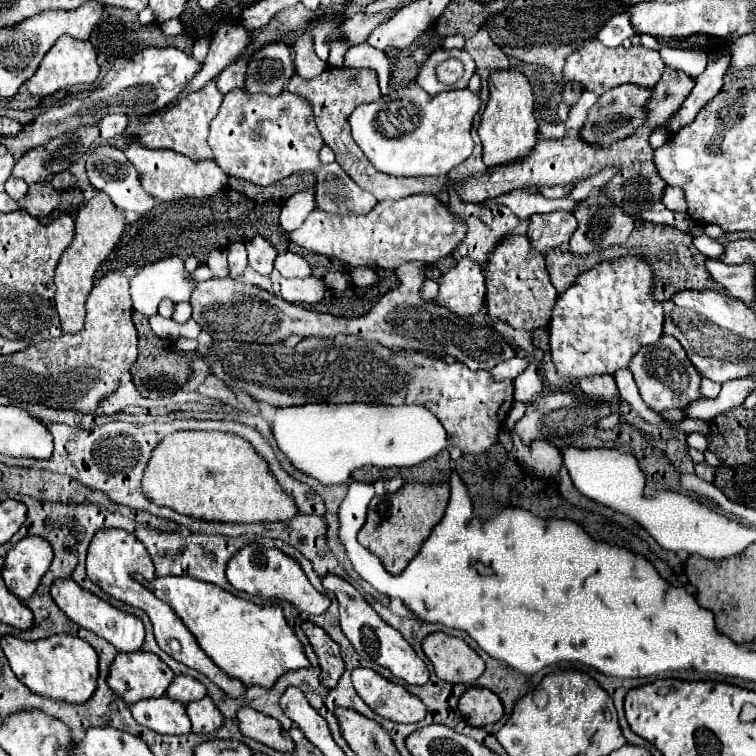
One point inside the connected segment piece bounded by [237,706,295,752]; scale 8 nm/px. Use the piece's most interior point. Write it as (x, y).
(253, 724)

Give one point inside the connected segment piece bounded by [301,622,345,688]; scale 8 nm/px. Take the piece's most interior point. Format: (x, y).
(327, 651)

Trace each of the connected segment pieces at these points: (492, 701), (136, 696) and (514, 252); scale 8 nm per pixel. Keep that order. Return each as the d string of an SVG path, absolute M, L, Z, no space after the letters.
M473 686L459 698L459 712L467 724L485 726L503 716L503 704L491 690Z
M141 650L119 652L109 668L107 684L119 698L133 704L143 698L165 696L173 676L171 668L157 654Z
M513 234L503 238L489 256L485 278L487 278L485 302L491 318L505 320L517 330L535 330L545 328L549 324L557 290L549 280L545 256L535 248L531 248L527 236Z

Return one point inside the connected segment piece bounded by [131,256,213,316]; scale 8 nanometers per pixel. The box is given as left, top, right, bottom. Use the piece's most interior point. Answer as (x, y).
(165, 279)

